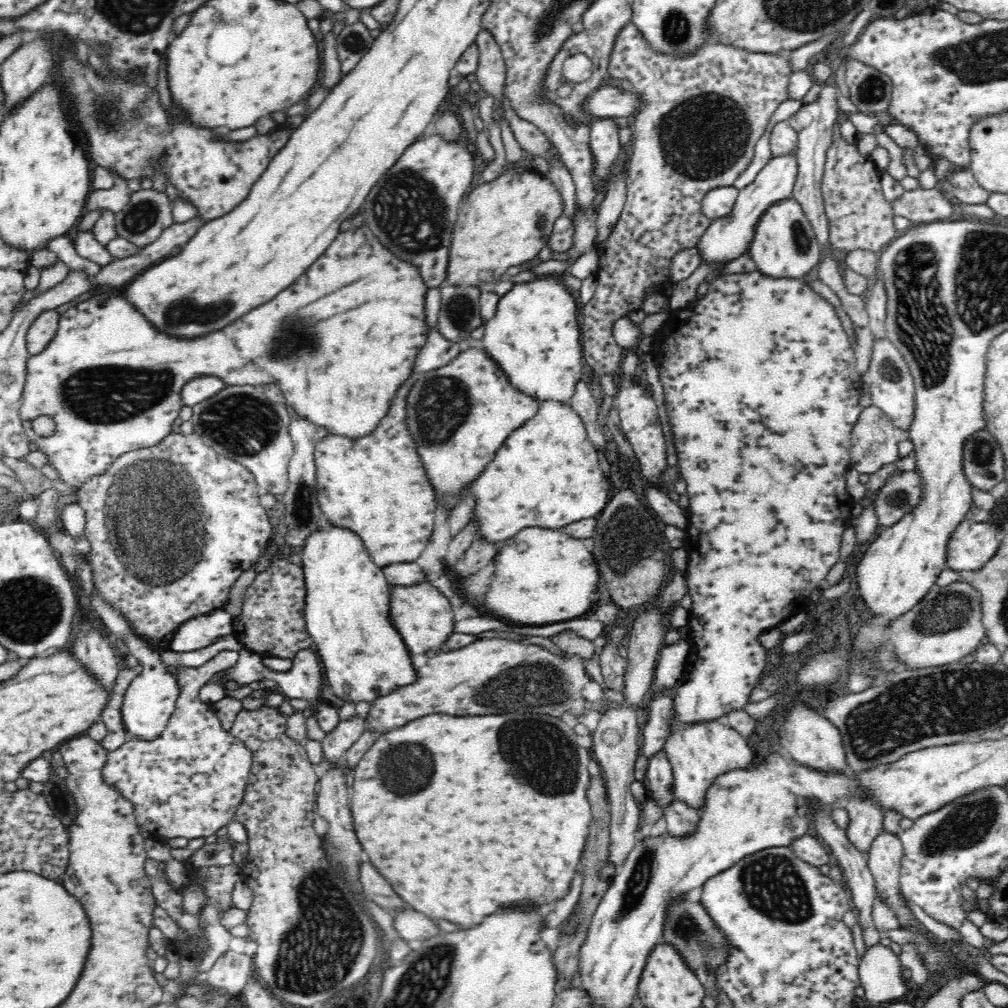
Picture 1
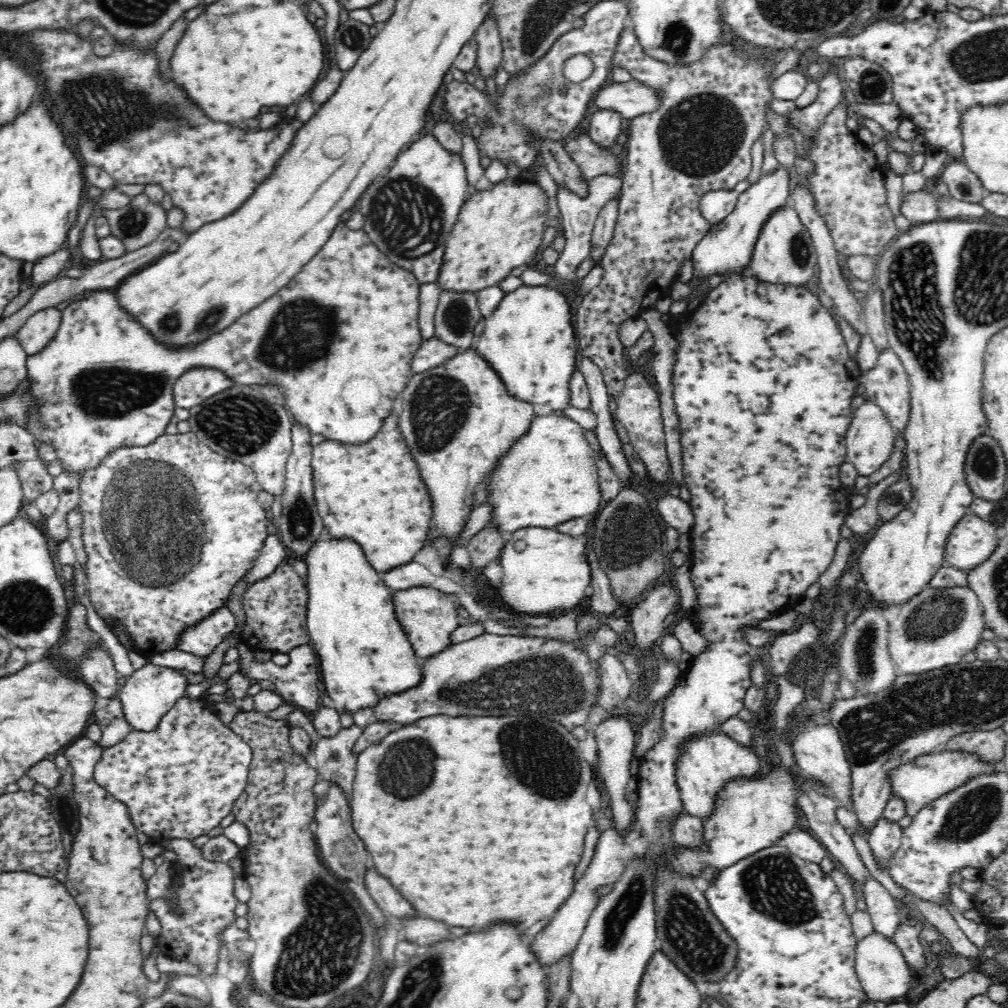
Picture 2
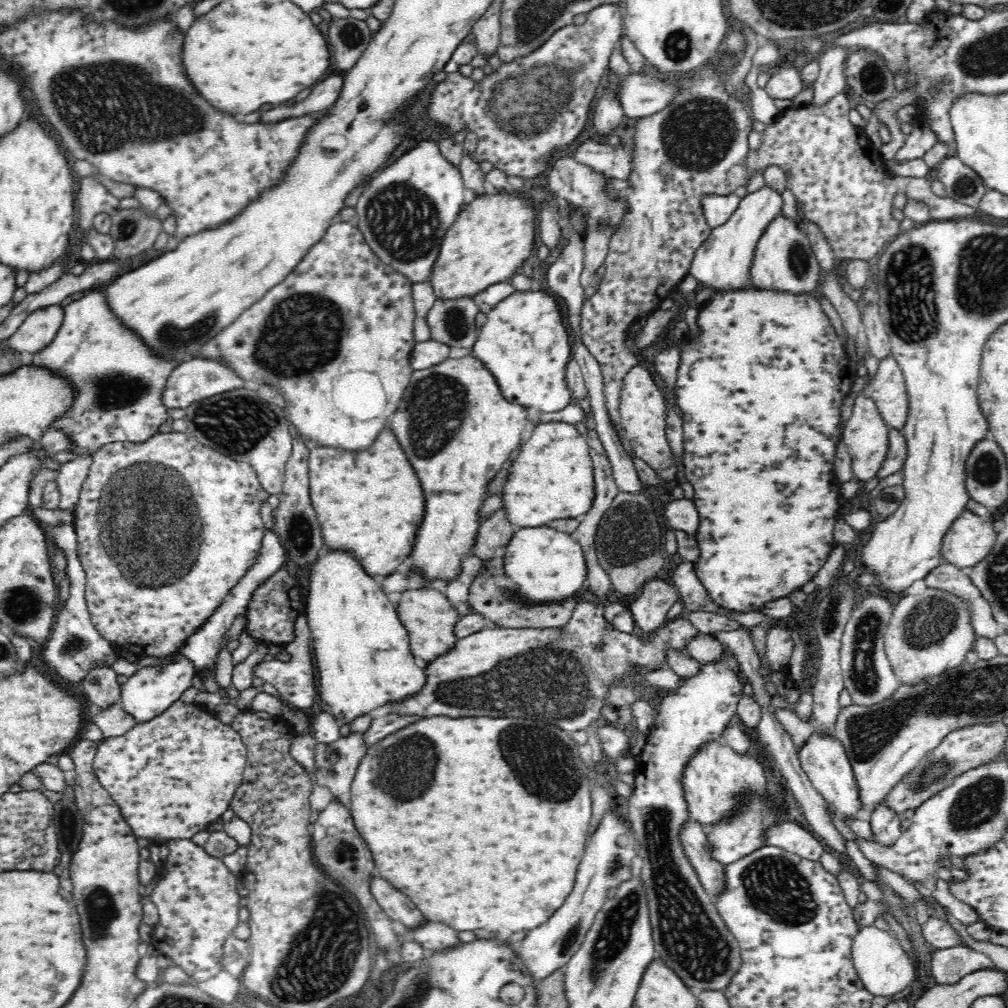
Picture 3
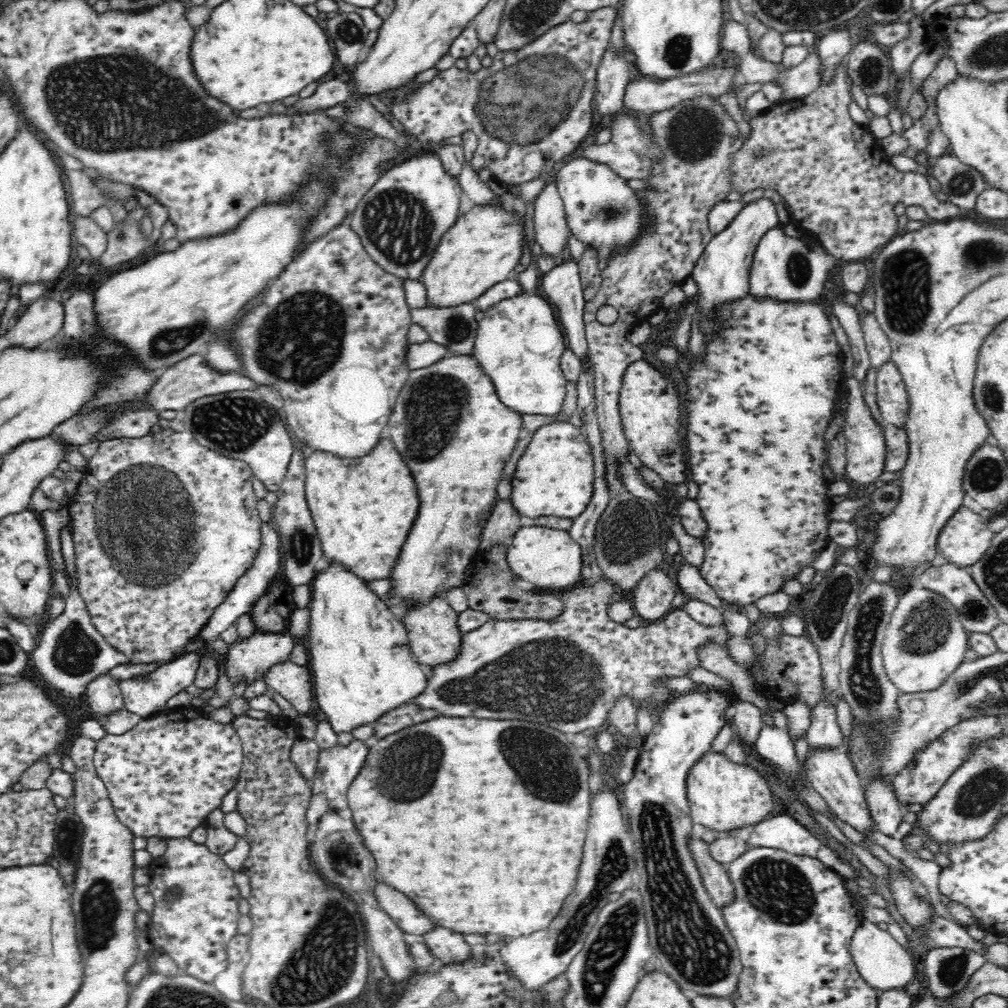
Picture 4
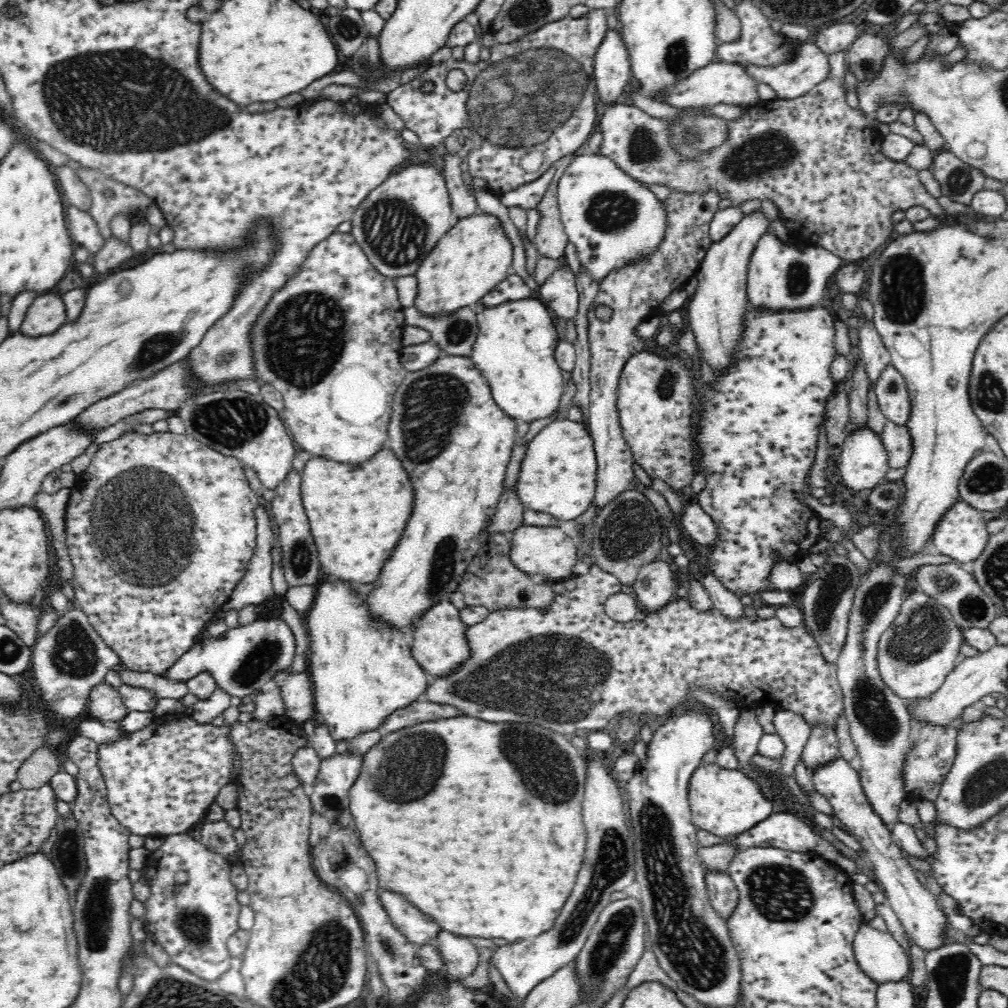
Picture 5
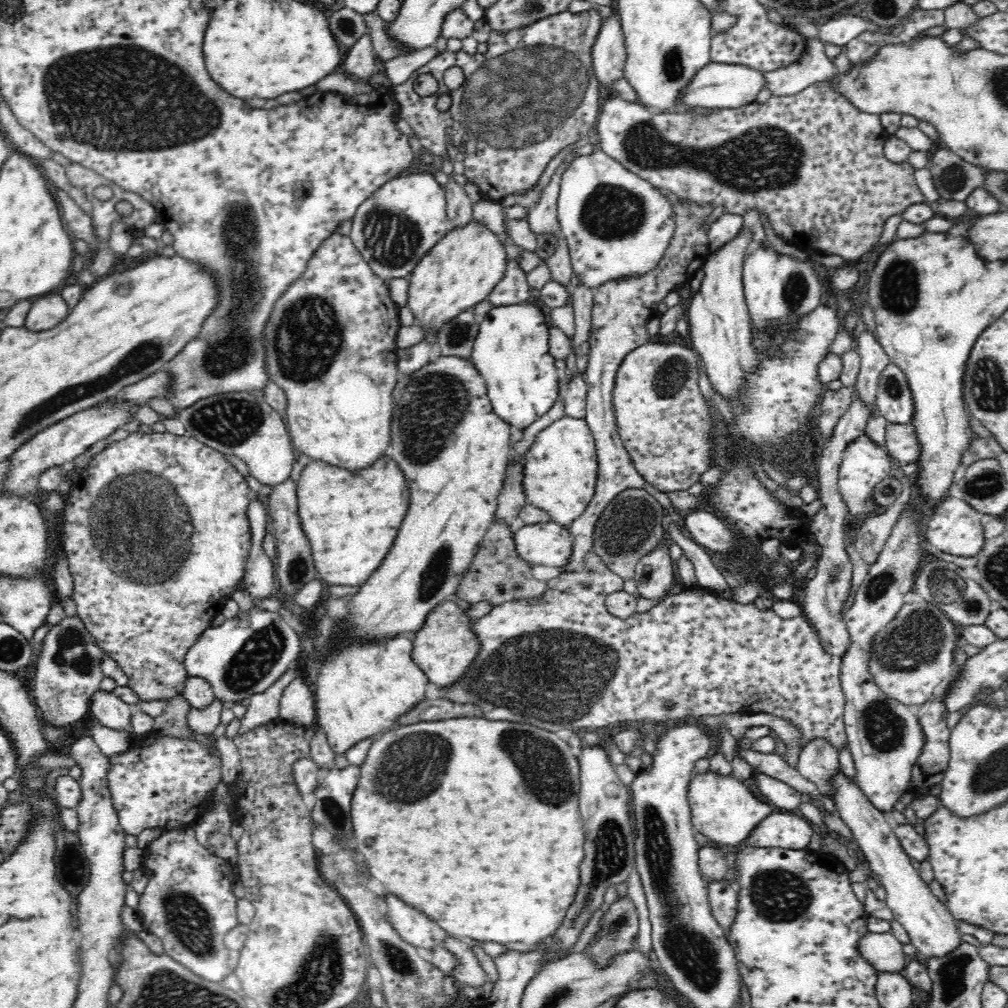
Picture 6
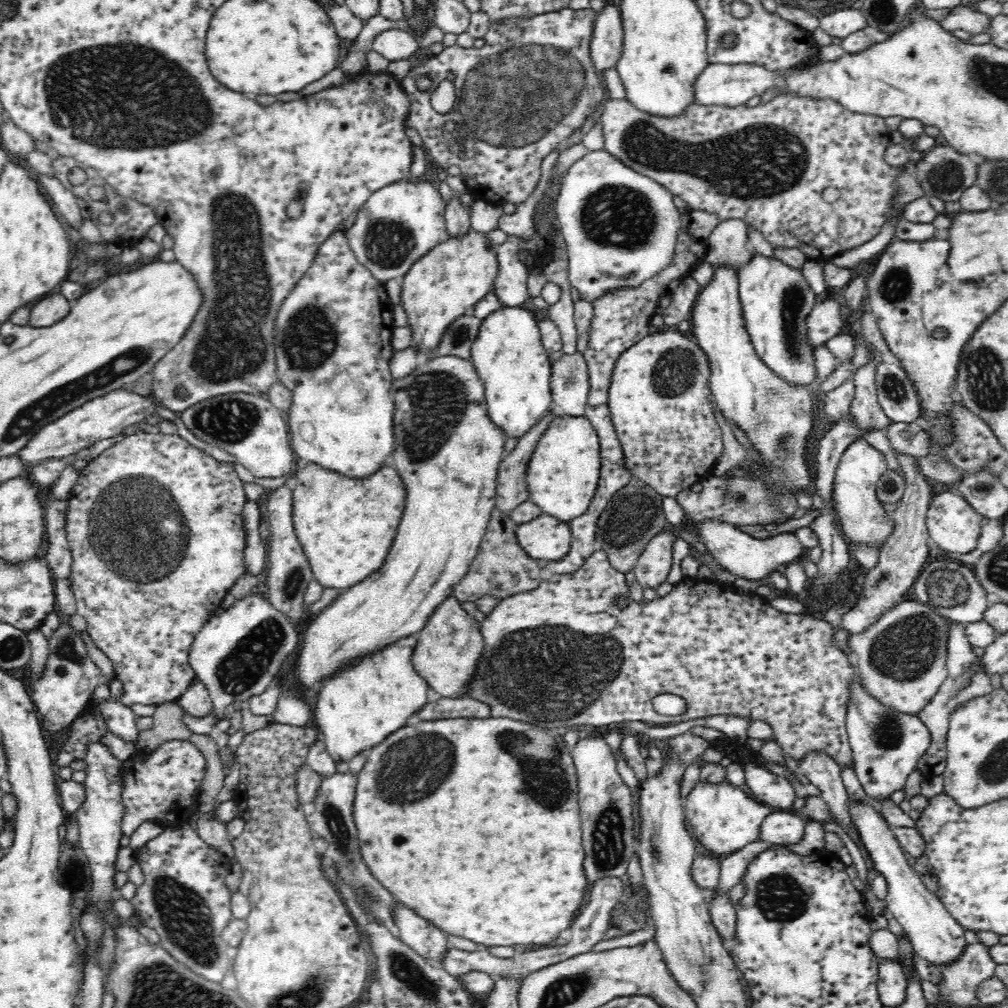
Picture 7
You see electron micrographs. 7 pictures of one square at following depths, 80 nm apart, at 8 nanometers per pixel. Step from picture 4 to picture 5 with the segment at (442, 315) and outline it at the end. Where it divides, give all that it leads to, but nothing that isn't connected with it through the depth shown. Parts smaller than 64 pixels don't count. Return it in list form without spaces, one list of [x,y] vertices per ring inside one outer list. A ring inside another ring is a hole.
[[[413,306],[403,307],[406,324],[424,327],[430,331],[431,340],[436,343],[442,355],[470,357],[476,340],[479,324],[472,307],[442,316],[442,318],[425,318]]]

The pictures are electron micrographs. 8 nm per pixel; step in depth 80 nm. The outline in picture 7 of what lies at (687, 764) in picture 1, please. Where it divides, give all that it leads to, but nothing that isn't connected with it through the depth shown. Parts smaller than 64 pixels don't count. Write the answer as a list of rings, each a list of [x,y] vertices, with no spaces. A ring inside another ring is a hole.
[[[702,781],[696,782],[684,798],[681,809],[688,819],[696,848],[716,860],[742,850],[750,842],[760,841],[762,823],[773,812],[769,806],[752,799],[742,789],[734,788],[727,782],[710,784]]]

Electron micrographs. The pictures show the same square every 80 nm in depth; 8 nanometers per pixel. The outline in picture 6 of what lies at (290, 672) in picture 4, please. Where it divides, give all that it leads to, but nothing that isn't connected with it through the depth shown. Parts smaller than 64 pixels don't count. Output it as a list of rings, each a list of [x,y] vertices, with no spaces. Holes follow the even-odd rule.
[[[296,677],[283,690],[279,700],[279,719],[294,727],[311,726],[316,717],[315,699],[302,677]]]

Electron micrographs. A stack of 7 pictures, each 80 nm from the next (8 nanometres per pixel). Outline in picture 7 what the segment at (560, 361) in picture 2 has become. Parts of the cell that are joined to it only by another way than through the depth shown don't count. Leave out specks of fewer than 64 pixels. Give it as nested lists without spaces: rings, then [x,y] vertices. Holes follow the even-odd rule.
[[[525,306],[500,308],[482,319],[470,359],[484,384],[487,418],[506,439],[522,438],[552,407],[548,355],[541,345],[536,316]]]

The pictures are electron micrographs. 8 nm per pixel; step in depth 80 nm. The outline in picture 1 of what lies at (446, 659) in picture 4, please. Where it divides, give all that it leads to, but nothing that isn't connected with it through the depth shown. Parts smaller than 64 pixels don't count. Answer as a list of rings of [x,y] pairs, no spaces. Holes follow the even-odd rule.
[[[419,583],[414,586],[394,586],[391,590],[391,617],[394,627],[402,633],[406,645],[412,654],[425,654],[440,651],[454,632],[454,602],[438,588],[429,583]]]

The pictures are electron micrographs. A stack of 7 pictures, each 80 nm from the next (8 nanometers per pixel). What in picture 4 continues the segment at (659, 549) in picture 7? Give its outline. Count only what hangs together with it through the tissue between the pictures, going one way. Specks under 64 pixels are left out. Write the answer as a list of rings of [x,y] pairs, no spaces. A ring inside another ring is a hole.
[[[657,566],[646,572],[633,589],[637,616],[646,622],[660,620],[670,612],[672,601],[680,591],[679,584]]]

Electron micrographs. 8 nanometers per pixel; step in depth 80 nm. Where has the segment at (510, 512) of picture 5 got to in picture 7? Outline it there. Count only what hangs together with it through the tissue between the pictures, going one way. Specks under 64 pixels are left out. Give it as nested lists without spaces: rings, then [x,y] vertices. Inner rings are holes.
[[[548,409],[539,421],[518,440],[514,450],[499,462],[496,473],[495,506],[507,513],[515,506],[529,500],[526,472],[530,458],[548,430],[556,411]]]

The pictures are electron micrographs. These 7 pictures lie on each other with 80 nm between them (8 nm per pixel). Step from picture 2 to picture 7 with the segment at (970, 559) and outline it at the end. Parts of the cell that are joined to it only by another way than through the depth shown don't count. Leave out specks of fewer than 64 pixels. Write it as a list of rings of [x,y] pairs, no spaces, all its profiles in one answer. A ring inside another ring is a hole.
[[[940,492],[932,497],[927,513],[926,526],[934,547],[941,551],[954,552],[957,555],[966,554],[976,549],[976,543],[985,520],[978,514],[970,503],[961,495],[951,492]]]

